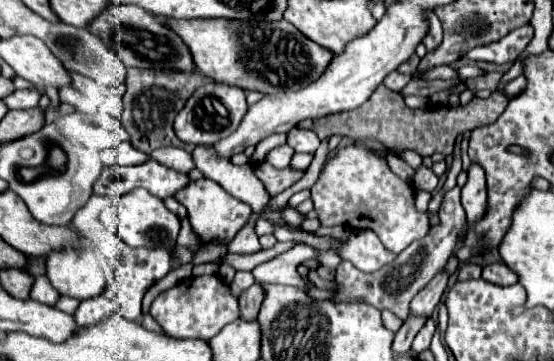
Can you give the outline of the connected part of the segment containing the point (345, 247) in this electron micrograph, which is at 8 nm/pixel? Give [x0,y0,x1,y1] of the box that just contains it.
[275,226,397,272]

